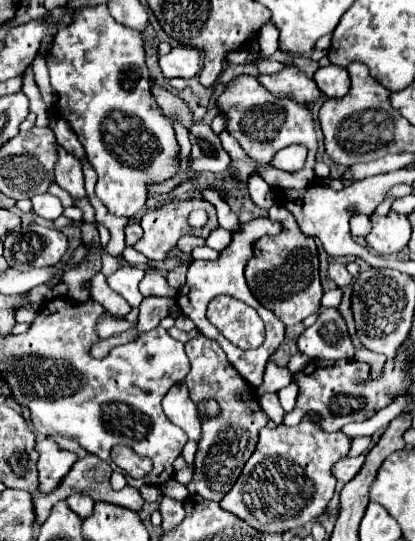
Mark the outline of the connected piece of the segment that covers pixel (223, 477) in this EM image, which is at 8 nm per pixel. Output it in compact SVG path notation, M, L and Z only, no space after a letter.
M200 334L185 344L185 352L191 360L191 370L185 376L185 386L189 388L191 400L195 404L215 400L219 404L219 414L209 416L201 422L201 438L195 454L195 470L191 482L187 484L187 490L189 494L197 494L205 500L221 502L223 494L231 490L245 462L253 454L259 440L259 430L267 426L269 416L261 410L255 388L249 386L249 382L245 382L241 374L227 362L225 352L215 340Z

